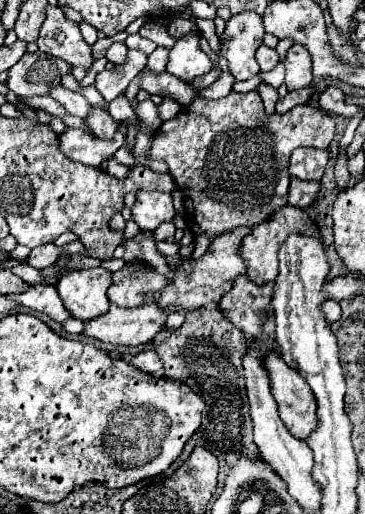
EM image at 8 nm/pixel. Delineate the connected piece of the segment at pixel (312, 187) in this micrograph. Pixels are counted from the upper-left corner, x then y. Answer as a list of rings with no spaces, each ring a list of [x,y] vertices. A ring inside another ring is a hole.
[[[292,177],[290,191],[288,191],[288,205],[308,209],[314,203],[314,199],[318,197],[318,191],[320,191],[318,181],[302,181],[302,179]]]

